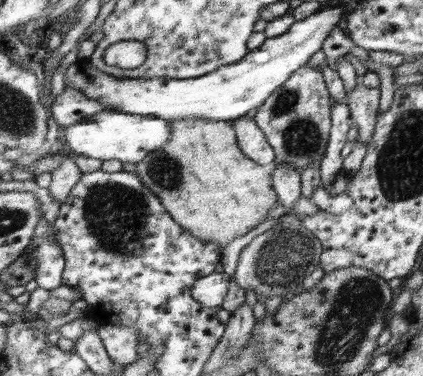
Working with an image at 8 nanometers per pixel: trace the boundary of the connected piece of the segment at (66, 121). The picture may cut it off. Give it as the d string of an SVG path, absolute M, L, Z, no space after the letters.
M66 88L62 94L55 98L54 102L52 102L52 106L50 107L52 115L54 115L54 120L59 127L66 127L66 125L78 123L80 119L90 117L90 115L104 111L104 109L110 110L110 108L106 108L106 106L101 103L84 97L81 93L78 93L78 90L68 88Z

